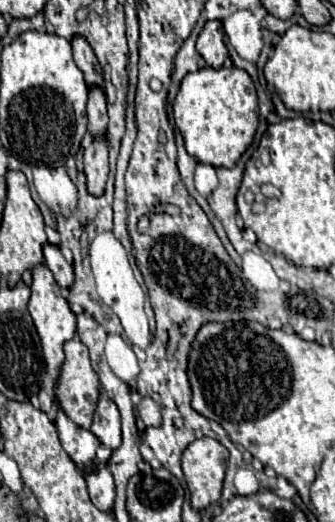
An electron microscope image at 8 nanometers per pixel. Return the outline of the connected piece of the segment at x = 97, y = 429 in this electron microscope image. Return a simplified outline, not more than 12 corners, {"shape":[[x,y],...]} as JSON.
{"shape":[[99,398],[91,432],[111,450],[121,442],[115,402]]}

